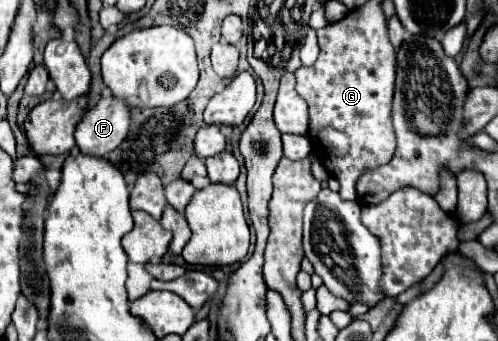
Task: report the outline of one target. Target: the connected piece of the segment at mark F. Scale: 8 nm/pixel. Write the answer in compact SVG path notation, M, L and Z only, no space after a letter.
M102 98L76 126L80 152L106 156L116 150L130 130L130 108L122 98Z

